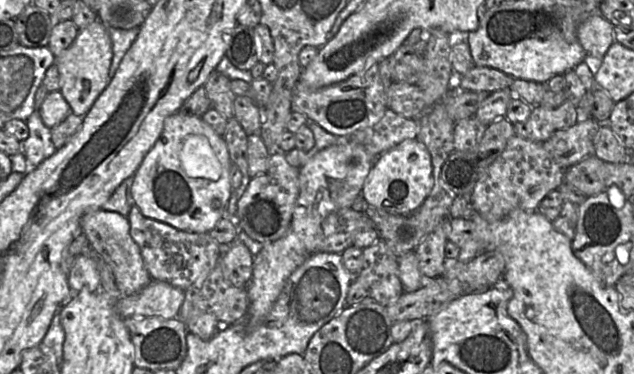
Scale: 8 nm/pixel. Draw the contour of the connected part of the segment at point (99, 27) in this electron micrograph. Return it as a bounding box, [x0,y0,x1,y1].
[55,20,112,117]

